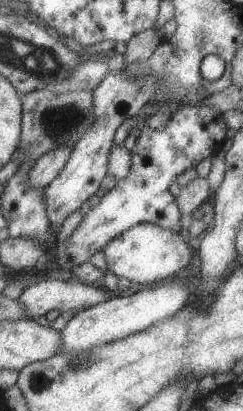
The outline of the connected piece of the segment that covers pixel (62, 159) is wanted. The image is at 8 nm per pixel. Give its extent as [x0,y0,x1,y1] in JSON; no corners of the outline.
[31,146,72,189]

